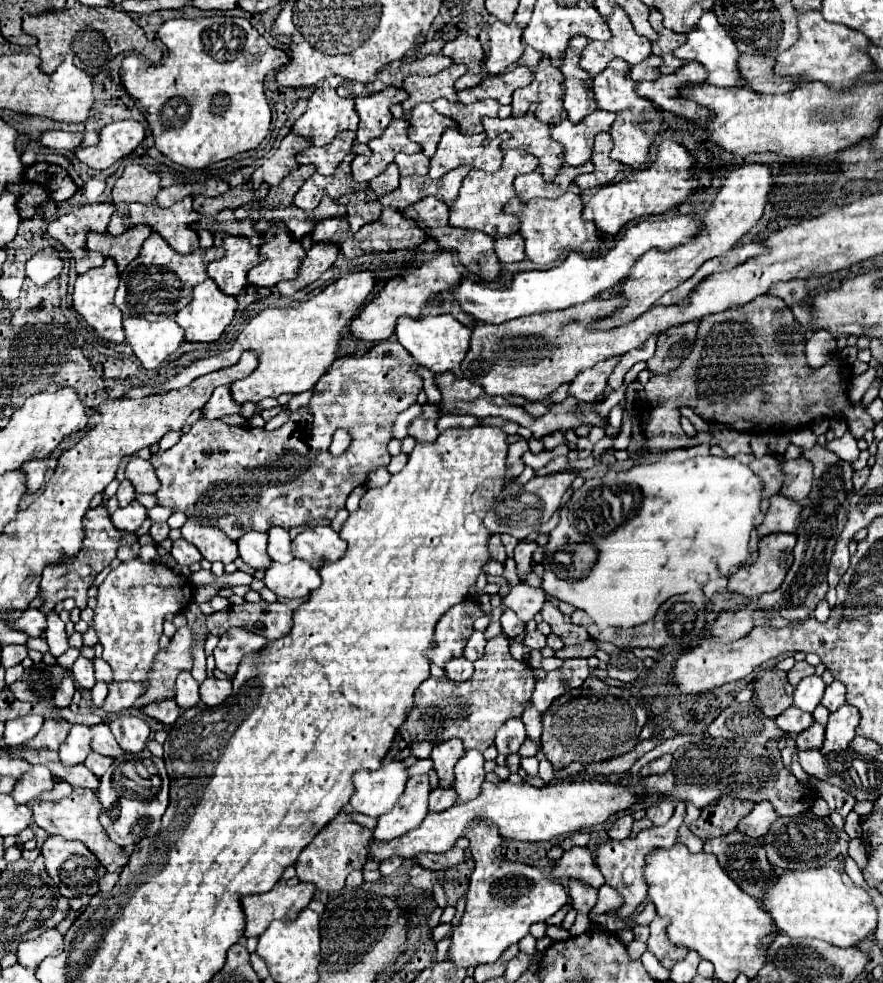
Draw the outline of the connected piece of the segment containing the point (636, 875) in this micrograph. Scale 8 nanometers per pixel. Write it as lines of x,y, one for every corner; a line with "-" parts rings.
678,802
676,804
676,810
674,810
674,816
662,824
662,826
654,826
652,830
642,830
642,834
638,834
636,838
626,838
626,840
608,840
608,842
602,842
602,844
596,844
596,854
594,854
594,864
598,866
598,870
602,872
602,876
606,878
606,884
612,886
624,900
624,904
610,912
614,918
630,918
634,914
634,910
638,908
638,904
642,900
646,900
648,896
648,884
644,880
644,868
646,868
646,856
656,850
656,848
672,848
676,844
676,838
678,838
678,828
684,820
684,802

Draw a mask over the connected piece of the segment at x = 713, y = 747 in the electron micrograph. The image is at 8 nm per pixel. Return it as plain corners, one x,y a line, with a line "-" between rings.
704,736
700,742
688,742
674,752
674,768
662,776
648,776
642,780
642,788
670,794
676,800
690,800
694,806
704,808
718,802
724,796
736,796
748,802
768,800
778,816
798,816
812,808
816,788
808,782
796,780
796,776
782,764
780,752
768,754
762,744
748,744
738,740
724,740

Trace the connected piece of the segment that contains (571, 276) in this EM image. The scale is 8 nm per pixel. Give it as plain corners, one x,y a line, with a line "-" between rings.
674,216
668,220
642,220
636,226
630,226
606,256
590,258
590,256
582,256
580,252
570,252
568,258
562,260
558,266
540,272
516,274
508,284
502,284
500,288
494,288
492,284
476,282
474,278
462,278
462,282
458,284
458,288
452,290
452,294
458,300
462,312
466,312
476,322
488,322
488,324
502,324
530,314
564,310
574,304
592,300
602,290
622,282
628,276
634,262
648,250
652,248
670,250
674,246
680,246
682,242
690,242
692,238
698,236
698,228
700,228
700,220
696,220
694,216

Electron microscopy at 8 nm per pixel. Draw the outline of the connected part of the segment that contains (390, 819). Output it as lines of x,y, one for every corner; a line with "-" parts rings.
426,774
408,778
406,788
396,806
378,818
378,826
372,832
372,840
390,842
418,828
428,814
428,796
430,784

